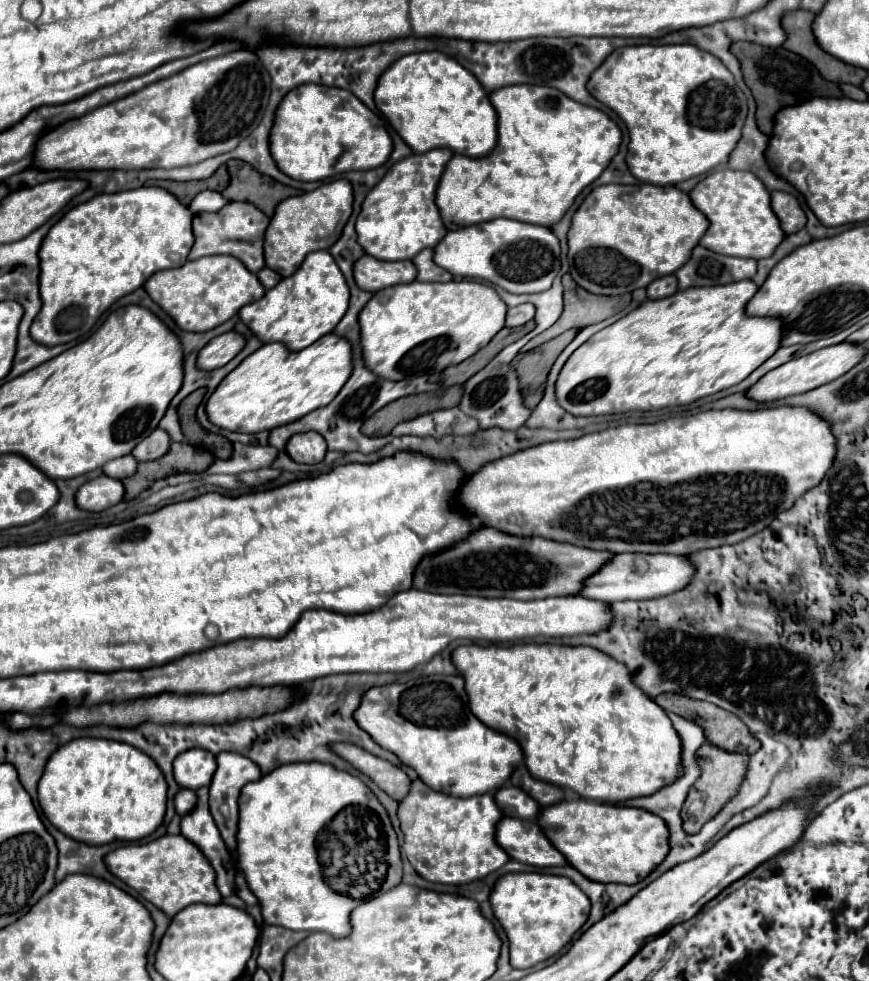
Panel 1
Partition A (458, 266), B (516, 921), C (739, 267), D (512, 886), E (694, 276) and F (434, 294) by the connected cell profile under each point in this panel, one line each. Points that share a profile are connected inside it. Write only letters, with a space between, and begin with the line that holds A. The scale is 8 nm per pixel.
A
B D
C E
F

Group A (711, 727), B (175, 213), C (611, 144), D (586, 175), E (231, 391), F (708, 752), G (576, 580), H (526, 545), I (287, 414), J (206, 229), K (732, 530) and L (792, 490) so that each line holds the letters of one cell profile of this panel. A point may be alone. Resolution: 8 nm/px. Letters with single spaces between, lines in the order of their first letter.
A
B
C D
E I
F
G H
J
K L

